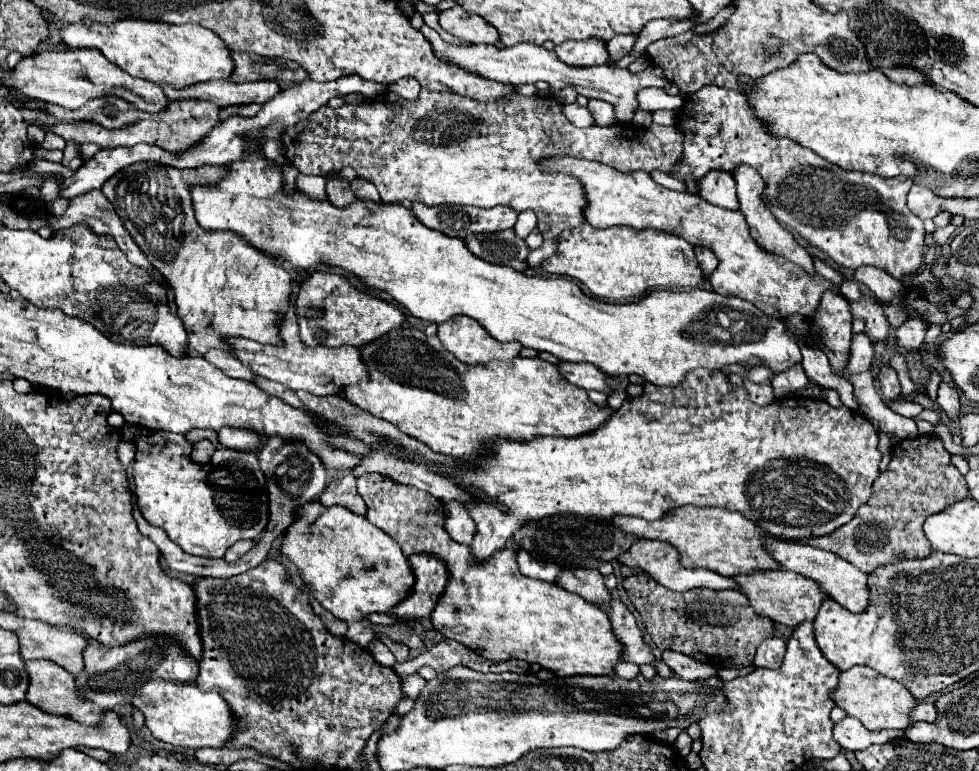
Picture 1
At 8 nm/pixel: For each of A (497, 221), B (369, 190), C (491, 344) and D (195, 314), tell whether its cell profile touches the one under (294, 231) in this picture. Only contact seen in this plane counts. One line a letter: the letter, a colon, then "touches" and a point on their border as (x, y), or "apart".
A: touches (434, 229)
B: touches (369, 201)
C: touches (483, 327)
D: touches (193, 205)

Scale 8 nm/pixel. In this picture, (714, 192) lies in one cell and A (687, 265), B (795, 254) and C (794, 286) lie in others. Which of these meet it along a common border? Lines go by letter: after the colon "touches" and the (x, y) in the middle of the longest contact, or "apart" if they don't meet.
A: apart
B: touches (736, 190)
C: touches (716, 205)

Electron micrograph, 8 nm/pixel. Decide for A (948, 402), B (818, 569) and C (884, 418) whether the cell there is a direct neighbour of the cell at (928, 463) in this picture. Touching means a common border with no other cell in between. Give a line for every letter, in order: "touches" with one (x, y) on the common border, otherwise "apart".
A: apart
B: touches (821, 548)
C: touches (909, 438)

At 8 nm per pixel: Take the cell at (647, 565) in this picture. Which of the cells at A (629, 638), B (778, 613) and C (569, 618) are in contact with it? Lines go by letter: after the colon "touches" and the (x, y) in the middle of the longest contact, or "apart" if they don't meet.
A: apart
B: touches (734, 582)
C: apart

